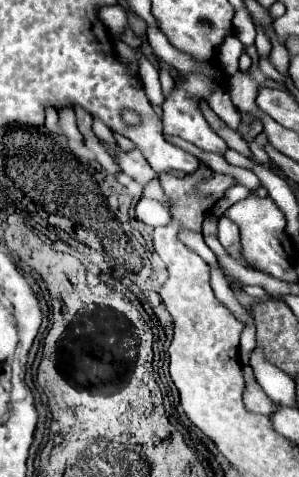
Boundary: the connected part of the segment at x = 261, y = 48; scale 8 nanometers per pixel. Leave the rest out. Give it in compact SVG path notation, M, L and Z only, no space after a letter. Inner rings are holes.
M256 26L257 35L255 38L254 45L257 49L257 53L260 57L268 57L270 50L271 50L271 44L269 42L268 37L266 36L264 29L259 26Z

